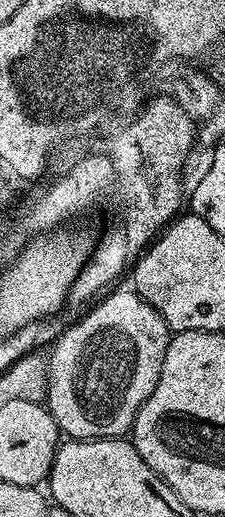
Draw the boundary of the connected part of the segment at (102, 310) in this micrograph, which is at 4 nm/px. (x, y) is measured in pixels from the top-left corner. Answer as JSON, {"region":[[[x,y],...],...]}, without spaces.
{"region":[[[130,289],[116,290],[111,290],[81,318],[71,322],[71,327],[55,341],[54,348],[48,354],[44,405],[52,413],[59,432],[70,439],[125,436],[134,426],[134,415],[144,405],[144,401],[152,397],[152,389],[156,389],[156,381],[160,381],[164,353],[170,344],[172,332],[162,314],[145,303],[137,293]]]}

